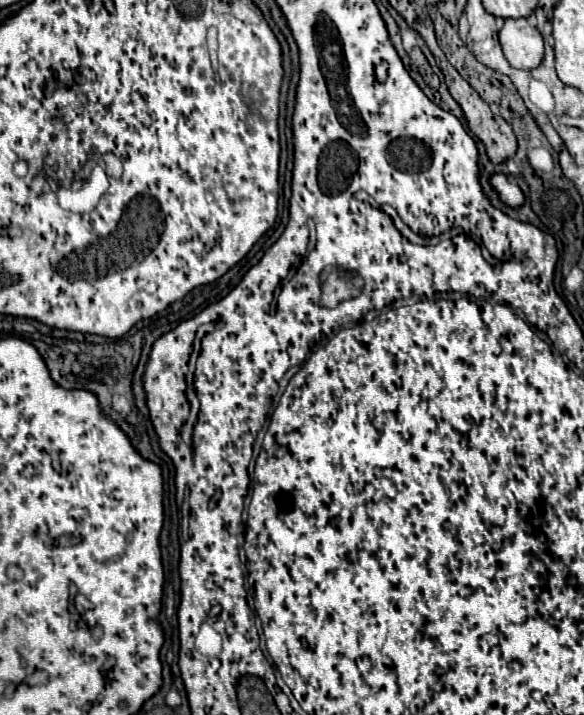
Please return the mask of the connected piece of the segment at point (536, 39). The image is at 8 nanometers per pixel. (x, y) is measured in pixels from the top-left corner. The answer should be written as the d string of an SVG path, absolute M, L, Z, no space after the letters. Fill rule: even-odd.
M508 18L504 28L500 30L500 44L506 60L514 68L534 70L542 64L544 58L544 42L536 26L532 26L526 18L512 20Z

